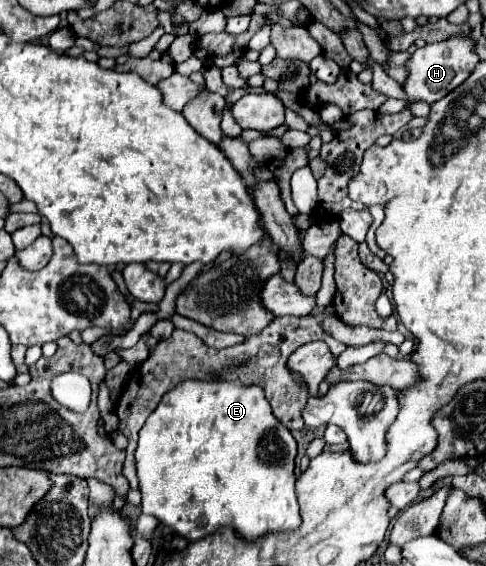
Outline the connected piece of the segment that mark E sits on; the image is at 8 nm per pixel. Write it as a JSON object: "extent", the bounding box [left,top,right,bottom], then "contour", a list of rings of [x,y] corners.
{"extent":[135,381,301,541],"contour":[[[183,381],[165,397],[159,401],[157,409],[147,417],[145,425],[139,431],[139,445],[135,449],[135,471],[139,479],[139,491],[143,495],[141,511],[145,515],[153,515],[159,519],[159,523],[171,527],[187,541],[195,541],[214,533],[220,527],[233,527],[233,531],[243,537],[245,541],[257,541],[269,533],[281,533],[281,531],[293,531],[301,525],[299,505],[297,505],[297,493],[295,493],[295,457],[297,457],[297,443],[285,425],[273,417],[273,411],[265,399],[265,393],[261,387],[245,387],[239,381]]]}

